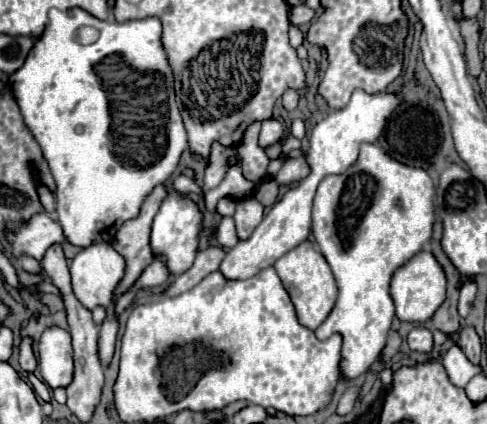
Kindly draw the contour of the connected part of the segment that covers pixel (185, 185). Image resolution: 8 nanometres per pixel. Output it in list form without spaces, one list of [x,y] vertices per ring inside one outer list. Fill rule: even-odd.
[[[183,174],[175,179],[173,187],[176,191],[186,194],[191,192],[200,192],[200,188],[197,184],[191,178]]]

